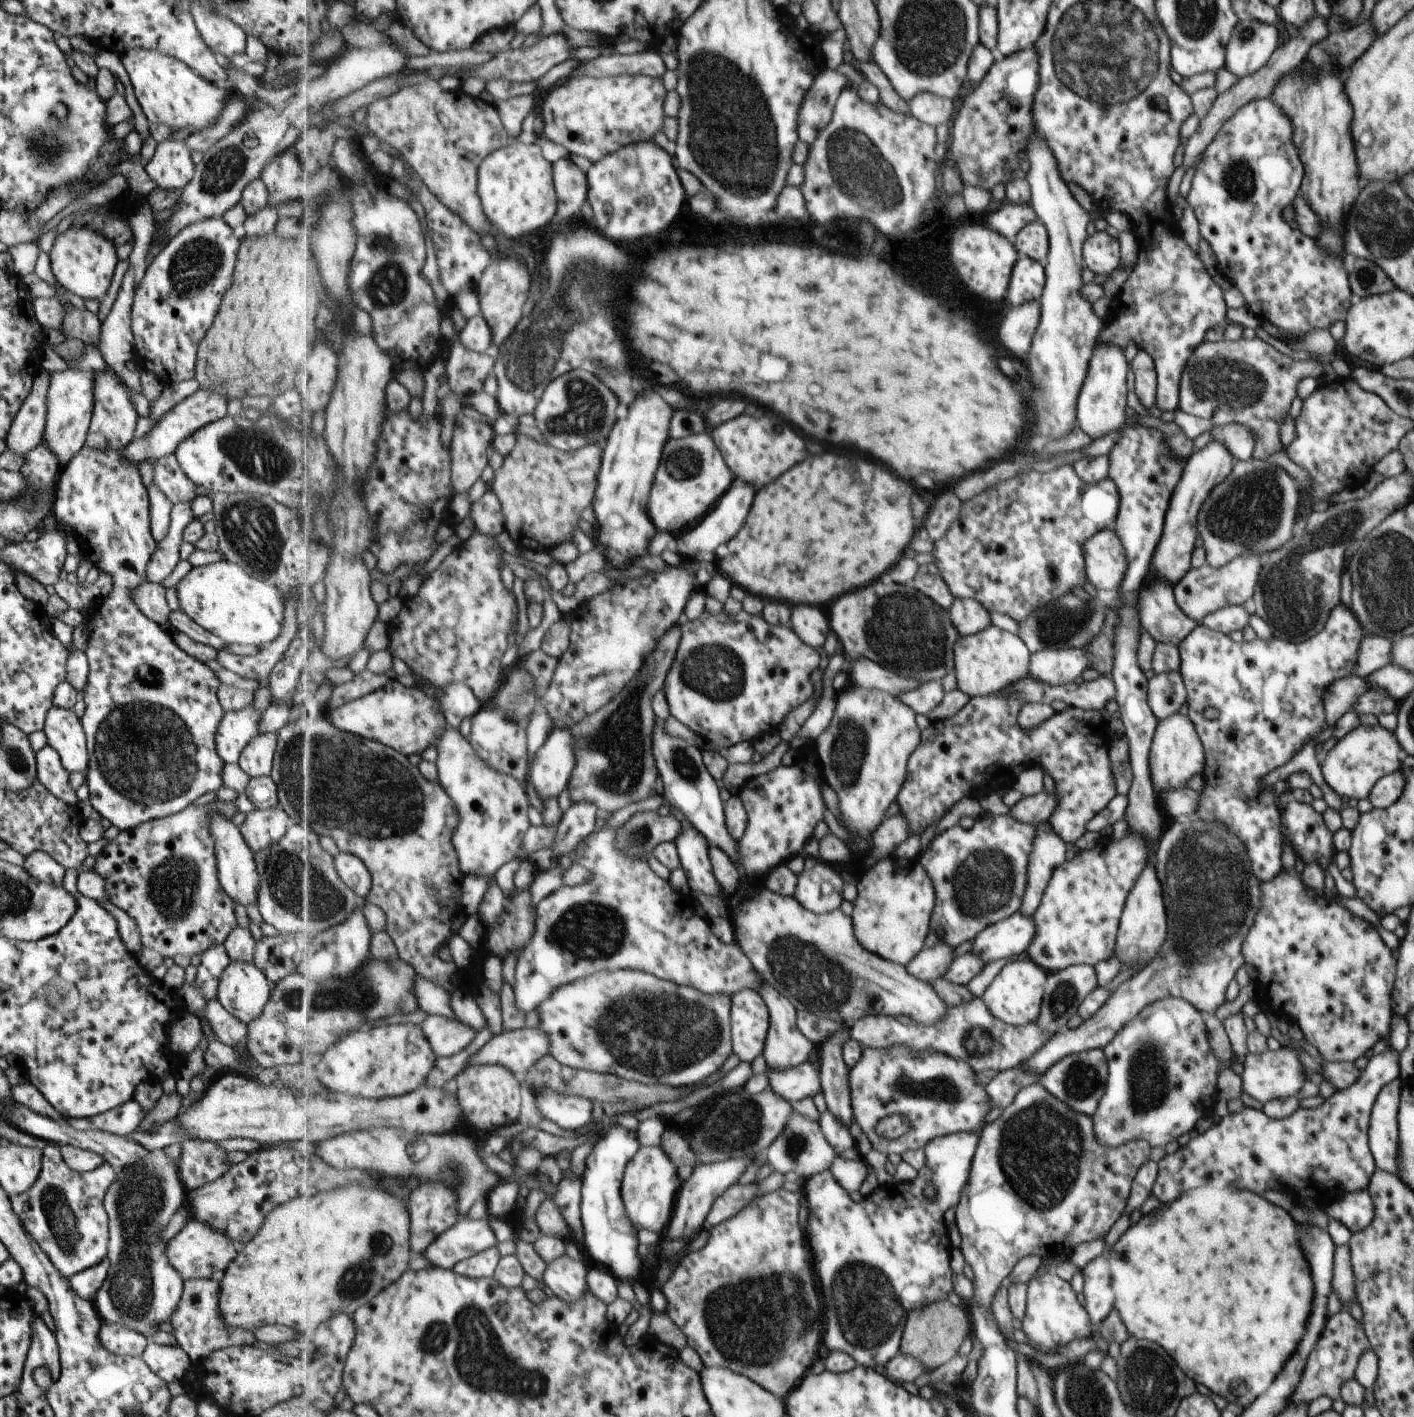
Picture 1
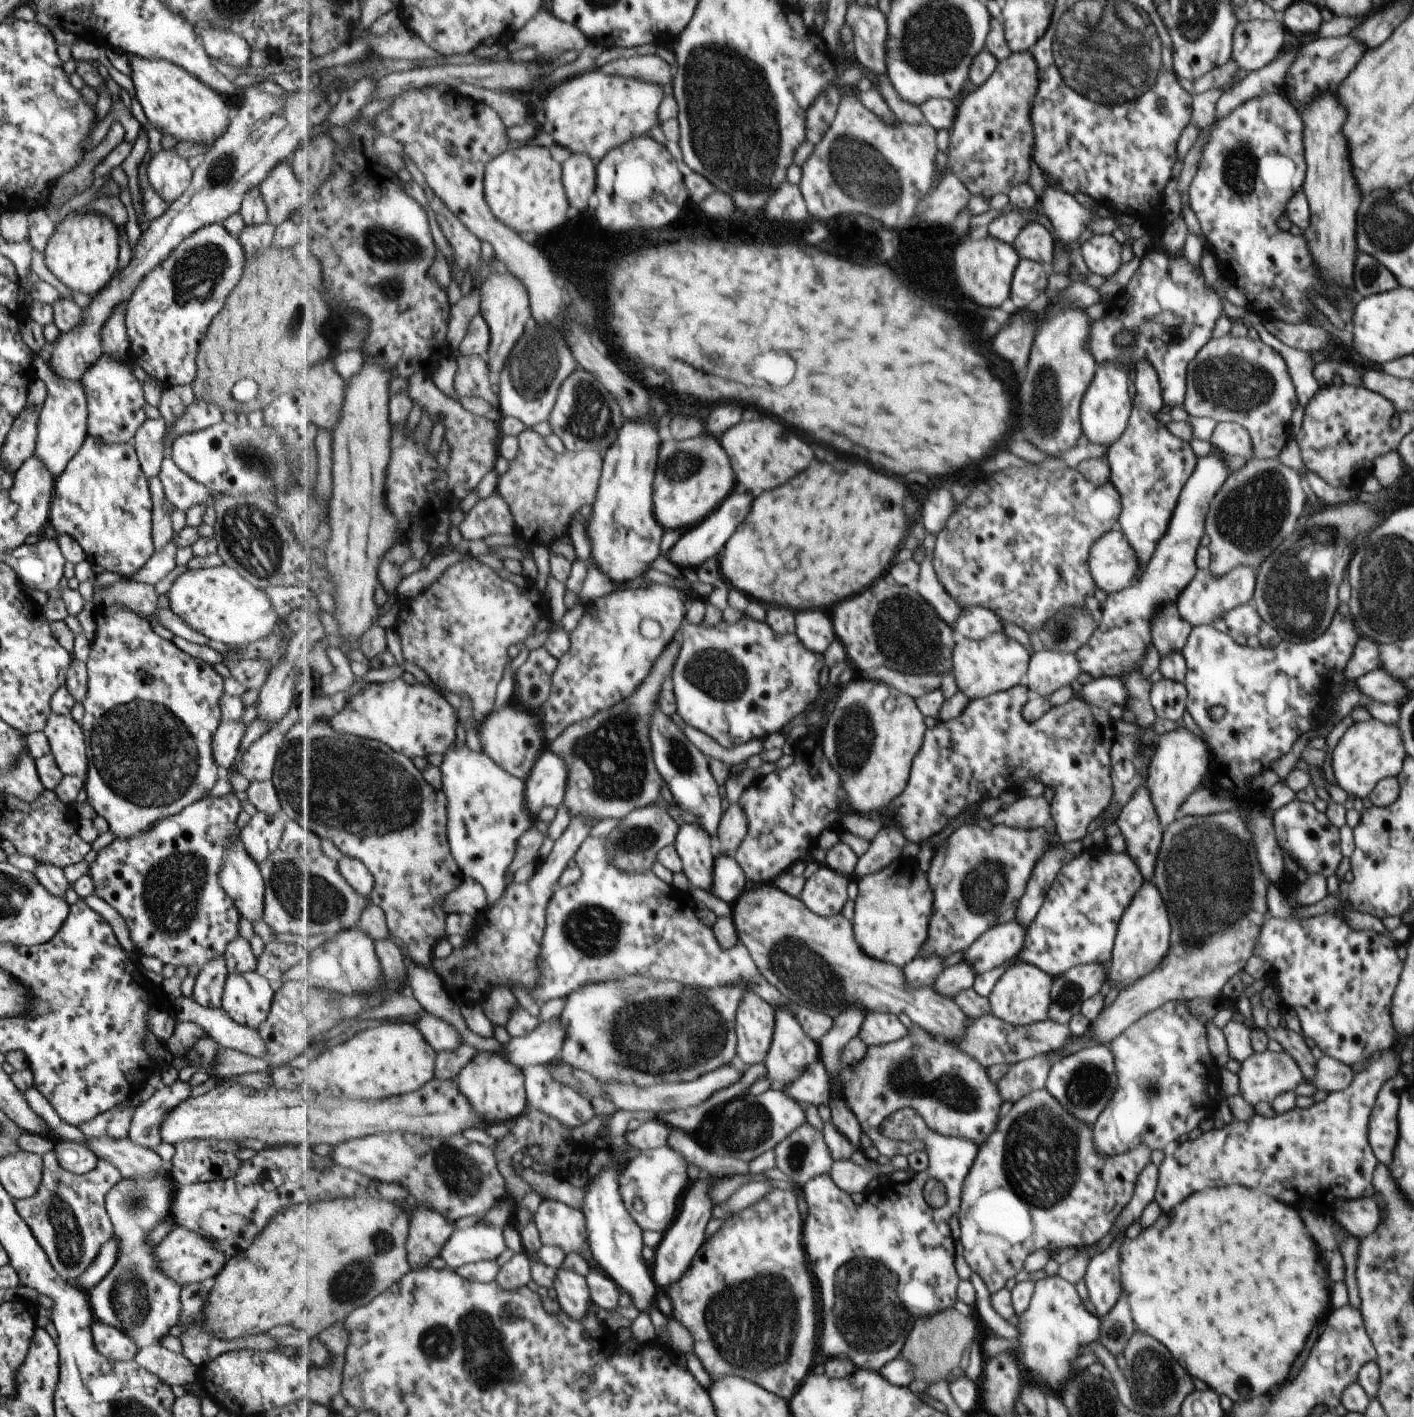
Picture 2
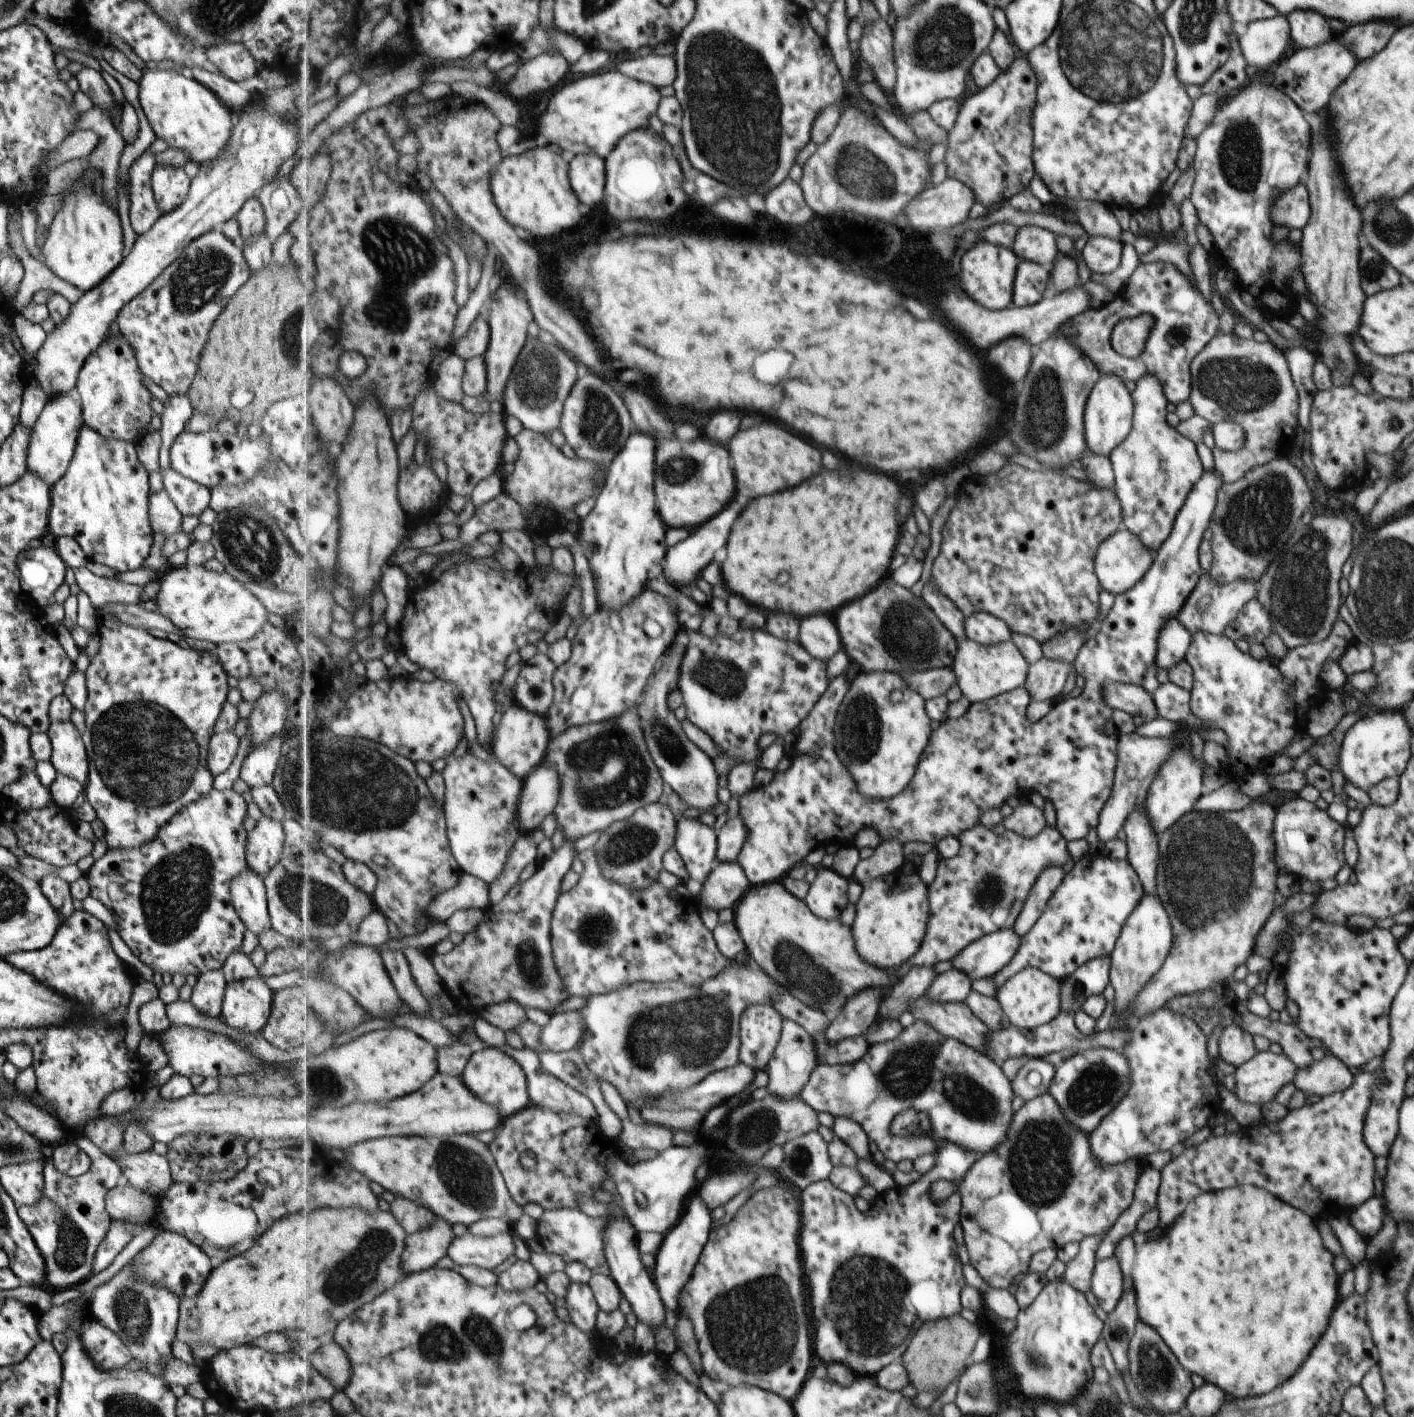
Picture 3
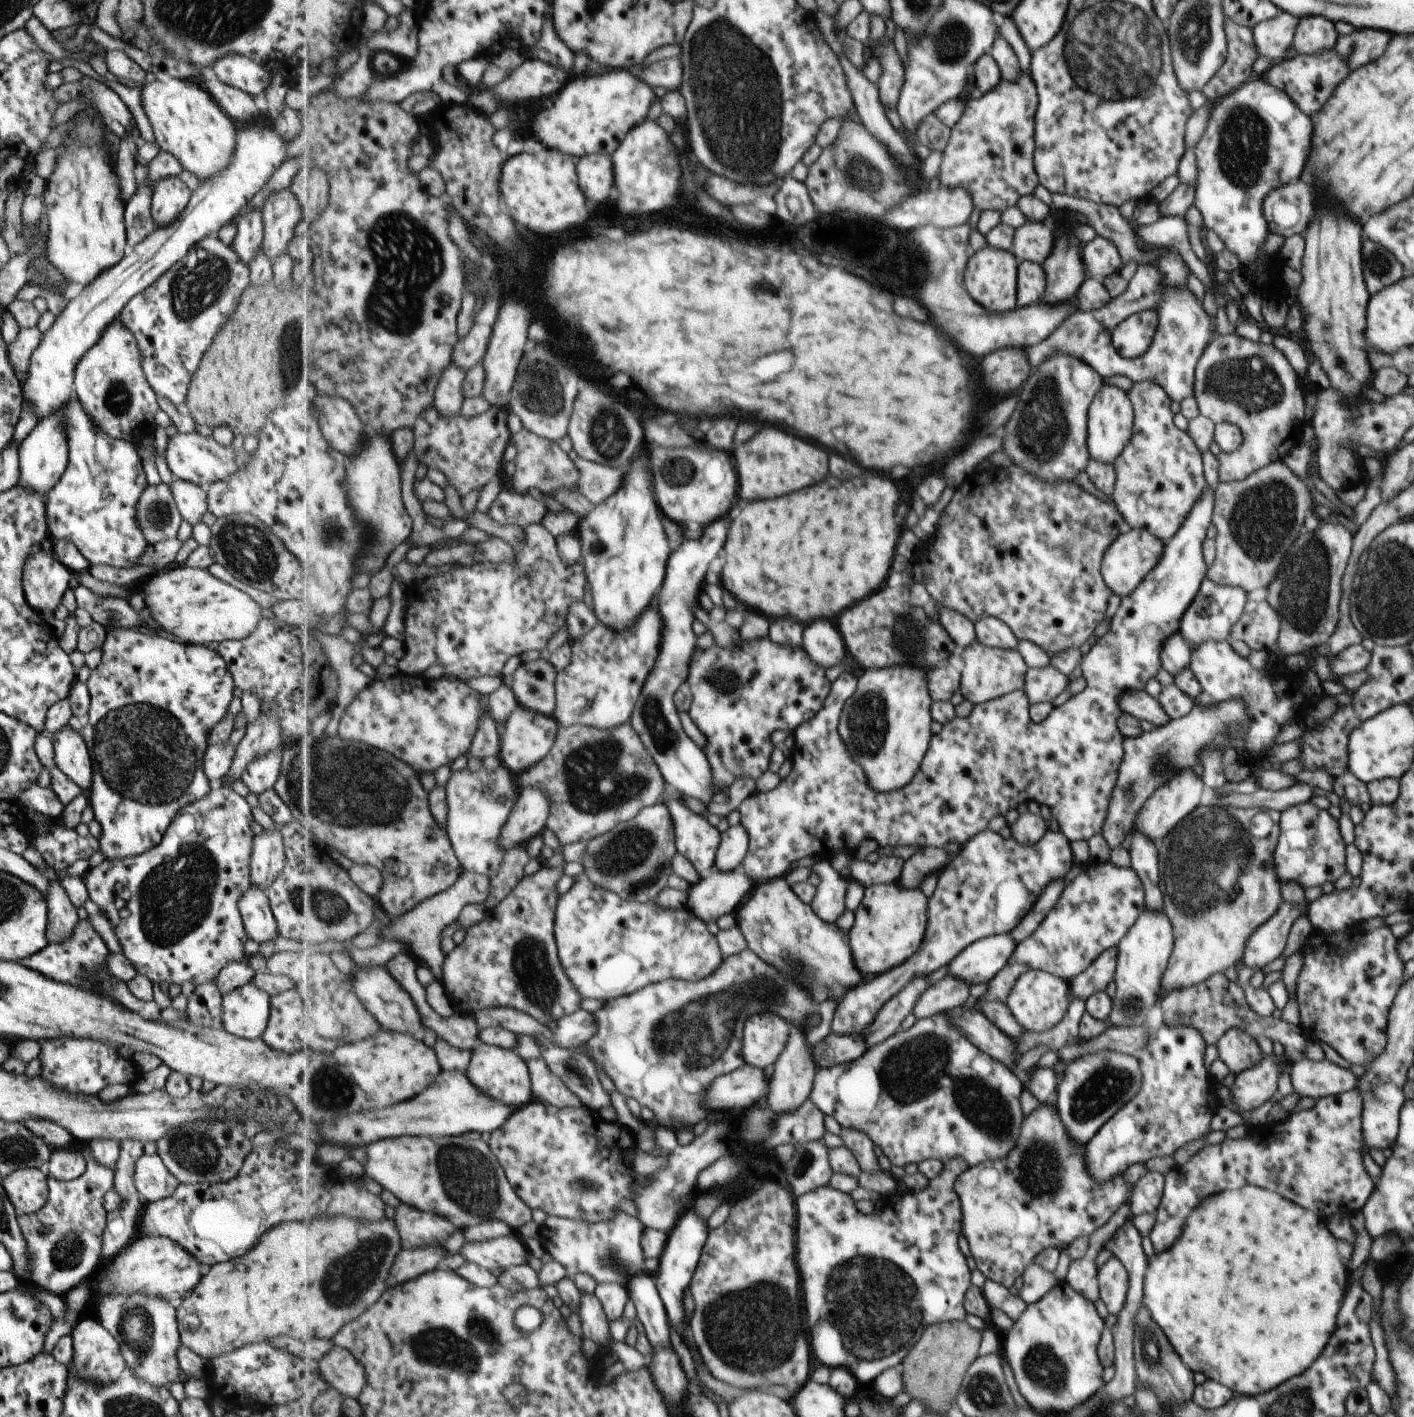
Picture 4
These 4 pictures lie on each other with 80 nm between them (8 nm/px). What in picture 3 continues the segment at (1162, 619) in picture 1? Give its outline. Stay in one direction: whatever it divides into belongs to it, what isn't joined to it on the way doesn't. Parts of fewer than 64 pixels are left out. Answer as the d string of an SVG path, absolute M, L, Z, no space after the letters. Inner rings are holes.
M1179 617L1169 619L1159 634L1159 650L1156 654L1156 666L1168 669L1184 660L1191 646L1188 630L1180 624Z

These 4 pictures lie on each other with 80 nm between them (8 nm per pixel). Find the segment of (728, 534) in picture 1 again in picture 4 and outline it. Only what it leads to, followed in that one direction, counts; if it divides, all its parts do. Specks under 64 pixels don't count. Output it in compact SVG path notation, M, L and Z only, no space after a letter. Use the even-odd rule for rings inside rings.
M719 520L707 528L705 538L701 538L699 542L689 540L685 546L677 547L673 551L675 554L669 560L669 580L665 580L665 588L659 590L657 598L658 611L664 622L659 656L644 684L642 695L630 720L651 756L660 766L666 782L685 796L694 797L705 804L710 802L711 796L715 793L712 765L705 749L697 746L685 734L673 698L675 692L680 690L681 684L690 677L690 667L699 642L699 636L694 630L695 612L697 607L700 608L699 595L703 592L709 564L725 548L725 542L727 542L727 522Z

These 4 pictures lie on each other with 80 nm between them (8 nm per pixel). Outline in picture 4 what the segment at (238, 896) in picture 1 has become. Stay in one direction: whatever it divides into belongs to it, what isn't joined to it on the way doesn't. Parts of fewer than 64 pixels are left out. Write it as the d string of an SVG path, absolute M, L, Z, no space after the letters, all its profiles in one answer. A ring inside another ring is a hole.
M250 884L239 897L237 908L246 938L258 945L277 938L276 922L265 892Z

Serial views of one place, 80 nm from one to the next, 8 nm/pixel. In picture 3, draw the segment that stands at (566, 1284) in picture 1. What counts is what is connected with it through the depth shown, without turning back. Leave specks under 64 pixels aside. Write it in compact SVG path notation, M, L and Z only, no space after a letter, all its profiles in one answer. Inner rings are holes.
M572 1282L565 1300L572 1322L577 1327L589 1335L596 1331L599 1333L598 1314L600 1313L600 1304L589 1285Z

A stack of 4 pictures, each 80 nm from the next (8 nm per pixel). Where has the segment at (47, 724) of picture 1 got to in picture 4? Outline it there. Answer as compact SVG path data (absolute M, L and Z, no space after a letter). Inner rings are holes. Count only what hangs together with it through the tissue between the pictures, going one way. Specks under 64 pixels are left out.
M65 726L49 737L52 740L55 766L85 794L92 781L92 764L80 733Z

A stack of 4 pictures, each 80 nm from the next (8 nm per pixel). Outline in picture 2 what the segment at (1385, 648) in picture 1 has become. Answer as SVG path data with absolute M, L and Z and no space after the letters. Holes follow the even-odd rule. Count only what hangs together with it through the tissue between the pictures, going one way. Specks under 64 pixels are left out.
M1361 637L1355 645L1355 650L1349 655L1348 662L1342 668L1342 675L1345 680L1355 680L1362 674L1381 667L1379 644L1371 639Z

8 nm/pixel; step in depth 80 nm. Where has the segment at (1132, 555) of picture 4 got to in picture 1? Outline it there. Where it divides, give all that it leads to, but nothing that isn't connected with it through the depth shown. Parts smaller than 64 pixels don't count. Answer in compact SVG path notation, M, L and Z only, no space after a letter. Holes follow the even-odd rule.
M1097 531L1084 544L1084 573L1096 589L1117 590L1127 568L1127 557L1115 531Z

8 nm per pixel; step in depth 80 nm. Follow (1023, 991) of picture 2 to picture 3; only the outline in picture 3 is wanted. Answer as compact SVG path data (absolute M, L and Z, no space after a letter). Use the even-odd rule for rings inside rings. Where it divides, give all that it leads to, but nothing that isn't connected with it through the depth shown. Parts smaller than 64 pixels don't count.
M1027 967L1008 978L994 996L1001 1005L1004 1020L1018 1029L1029 1029L1047 1024L1060 1014L1060 986L1055 977L1049 976L1041 969Z

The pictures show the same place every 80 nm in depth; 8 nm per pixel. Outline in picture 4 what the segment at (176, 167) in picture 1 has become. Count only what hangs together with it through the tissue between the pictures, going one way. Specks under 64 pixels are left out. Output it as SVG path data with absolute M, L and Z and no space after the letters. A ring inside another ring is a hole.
M177 177L158 180L152 188L151 218L156 227L171 224L186 207L190 197L187 186Z

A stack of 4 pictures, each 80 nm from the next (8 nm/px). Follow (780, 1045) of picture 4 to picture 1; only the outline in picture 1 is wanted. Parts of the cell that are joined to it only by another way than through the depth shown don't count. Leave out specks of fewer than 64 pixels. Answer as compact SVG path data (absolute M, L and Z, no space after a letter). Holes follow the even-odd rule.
M743 989L732 996L732 1041L734 1054L753 1065L764 1054L771 1024L768 1004L755 989Z

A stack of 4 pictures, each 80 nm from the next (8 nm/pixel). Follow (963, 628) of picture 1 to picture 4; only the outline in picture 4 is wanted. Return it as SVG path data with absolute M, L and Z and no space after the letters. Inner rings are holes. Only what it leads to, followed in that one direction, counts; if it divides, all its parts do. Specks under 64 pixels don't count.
M984 617L973 624L978 643L998 649L1016 650L1018 640L1004 622L993 617Z

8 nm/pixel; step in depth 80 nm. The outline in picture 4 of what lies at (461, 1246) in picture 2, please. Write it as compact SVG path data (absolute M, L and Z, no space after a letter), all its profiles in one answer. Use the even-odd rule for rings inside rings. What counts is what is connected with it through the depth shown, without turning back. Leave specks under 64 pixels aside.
M515 1232L484 1243L470 1240L463 1244L459 1254L466 1262L477 1263L489 1270L507 1270L514 1266L527 1265L528 1251L524 1240Z

